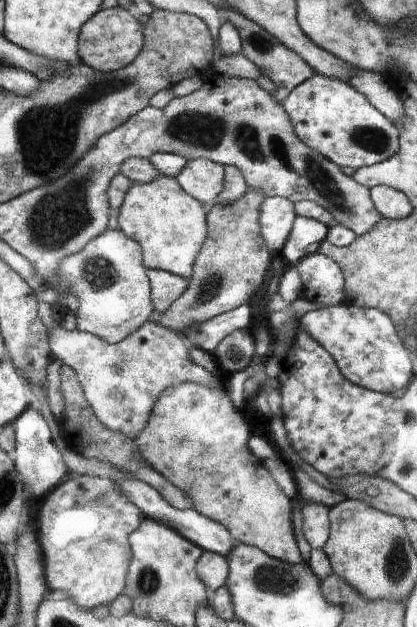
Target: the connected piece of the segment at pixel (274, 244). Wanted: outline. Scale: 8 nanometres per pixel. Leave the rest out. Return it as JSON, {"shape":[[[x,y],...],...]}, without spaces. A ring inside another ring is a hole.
{"shape":[[[267,197],[259,209],[260,231],[267,248],[281,254],[297,218],[295,203],[283,197]]]}

